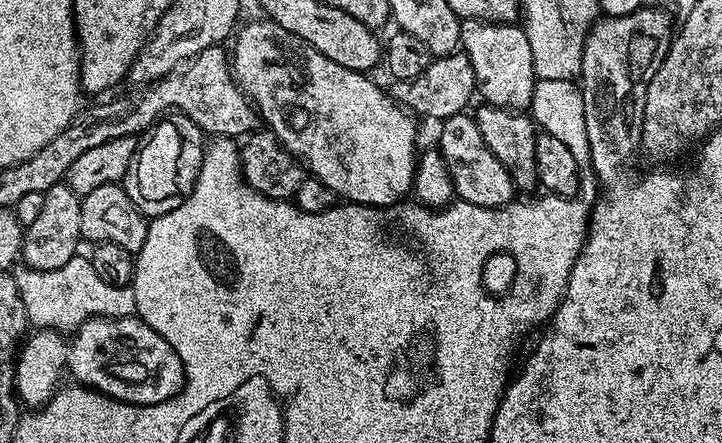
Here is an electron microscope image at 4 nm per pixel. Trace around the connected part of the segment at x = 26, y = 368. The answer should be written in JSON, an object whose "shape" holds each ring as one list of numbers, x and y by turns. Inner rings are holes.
{"shape":[[97,314,71,333,69,344,64,340,55,330,36,330,23,341,16,357,16,395,21,405,29,404,27,407,35,410,47,404,61,387,60,379,67,368,77,385,94,388,103,396,127,404,166,402,184,389,180,355,135,314,113,320]]}

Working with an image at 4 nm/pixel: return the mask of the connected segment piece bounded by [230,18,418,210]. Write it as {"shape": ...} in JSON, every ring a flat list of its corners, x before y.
{"shape":[[259,19,235,33,236,56,234,52,230,60,232,75,240,91,252,101,259,119,263,123,265,120,268,123,265,125,279,138,285,150,302,162,315,179,330,186,341,201,367,204,381,210,387,209,387,204,399,205,405,199,403,196,413,191,416,183,417,121,413,113,397,104,385,89,383,92,371,80,371,75,346,70,346,66,330,62,326,54,314,50,314,46,302,38,282,30,282,26,272,20]]}

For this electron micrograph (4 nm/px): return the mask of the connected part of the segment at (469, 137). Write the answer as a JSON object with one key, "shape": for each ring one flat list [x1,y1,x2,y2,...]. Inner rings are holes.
{"shape":[[468,114,452,116,449,120,443,121,439,128,438,147,450,170,455,195,483,208,502,208,506,204,513,203,514,189,510,174,506,166,502,166,502,162,498,162,494,154,490,154,490,146,486,146,475,119]]}

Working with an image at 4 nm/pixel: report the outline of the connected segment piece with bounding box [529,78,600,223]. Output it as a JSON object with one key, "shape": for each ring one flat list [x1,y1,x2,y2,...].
{"shape":[[548,78,536,81,534,94,531,96,529,108,532,118,543,130,554,135,570,149,570,154,585,171,581,175,579,193,569,197,566,206,580,208,584,212,584,220,589,223,592,208,599,196,599,180,592,169,592,154,590,152,589,134,586,133,585,102,583,89,573,80]]}

